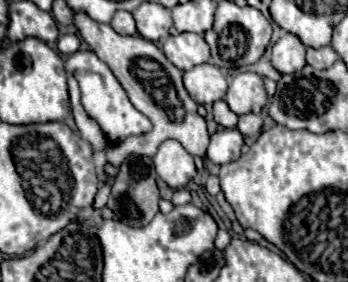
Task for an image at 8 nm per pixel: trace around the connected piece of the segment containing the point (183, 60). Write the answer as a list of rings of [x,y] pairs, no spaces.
[[[180,33],[170,35],[162,47],[164,55],[180,69],[188,71],[200,63],[210,61],[210,47],[202,35],[196,33]]]

